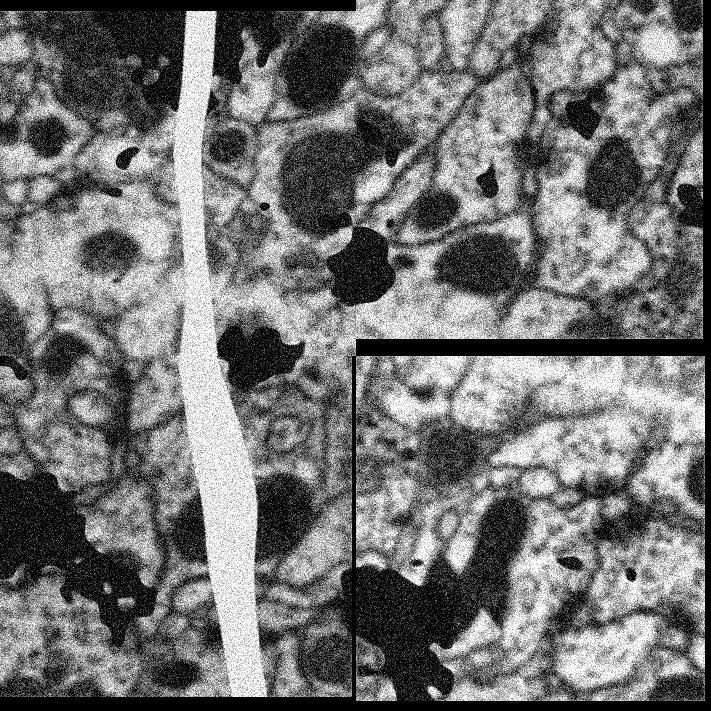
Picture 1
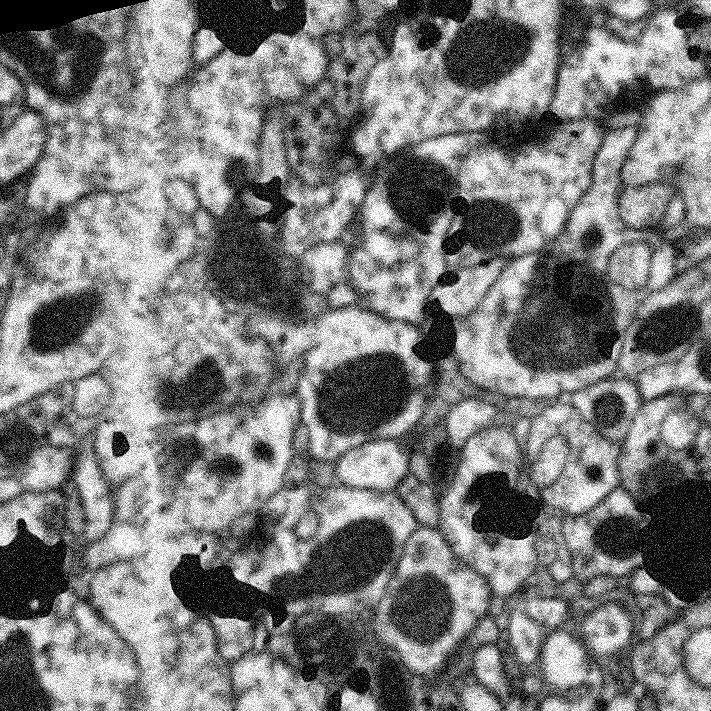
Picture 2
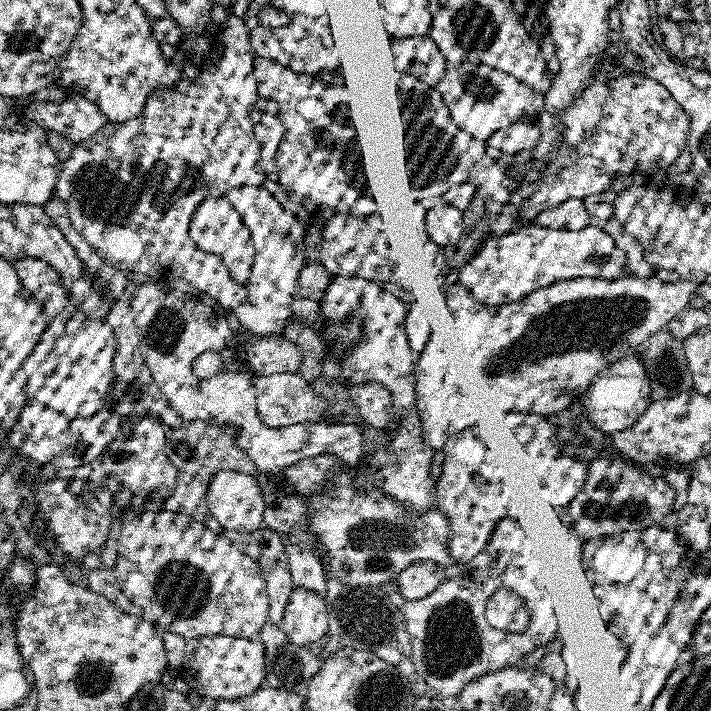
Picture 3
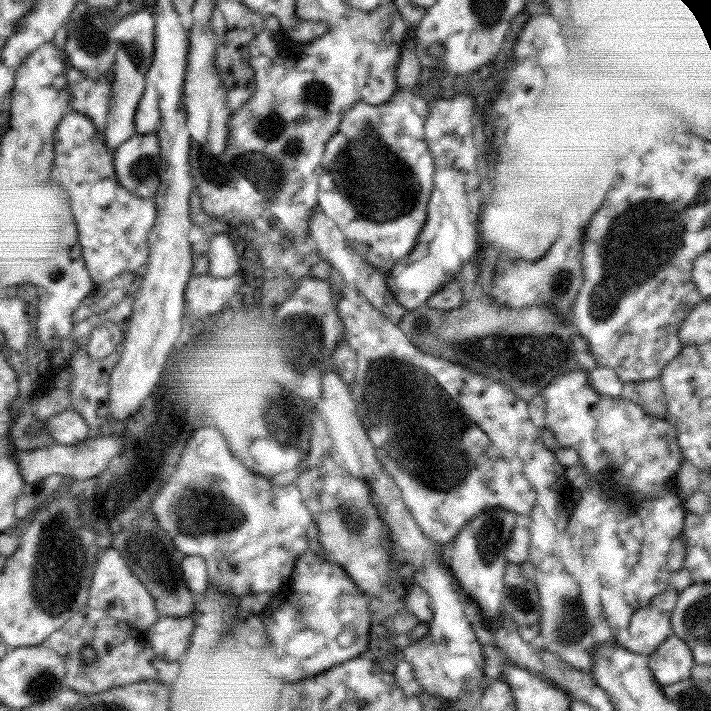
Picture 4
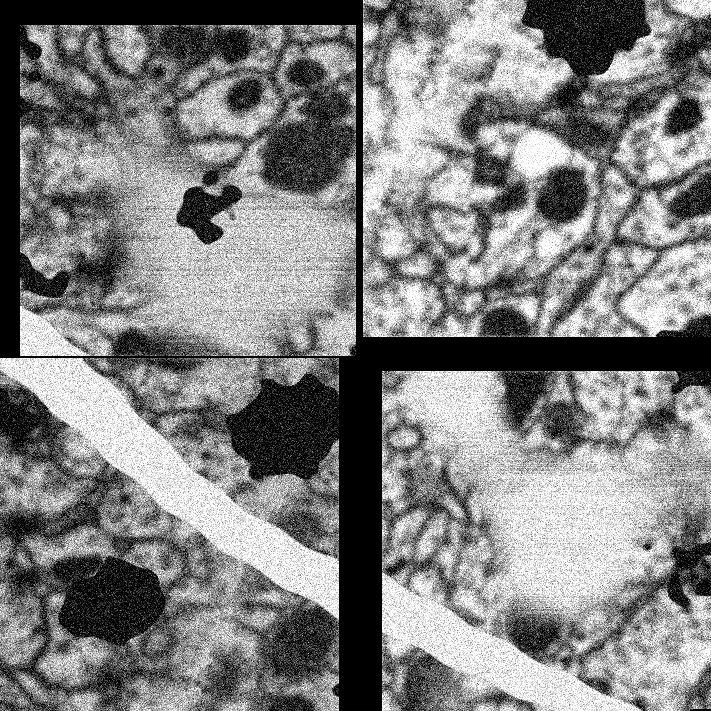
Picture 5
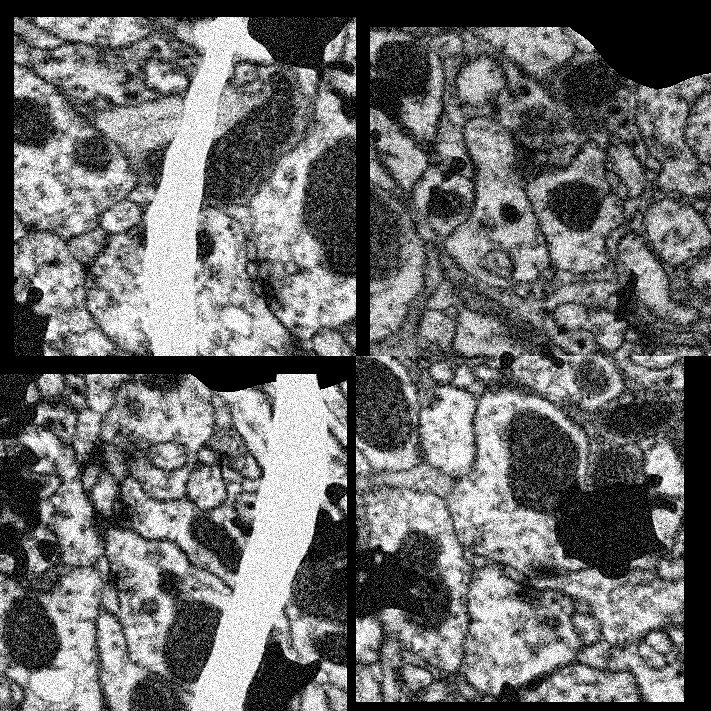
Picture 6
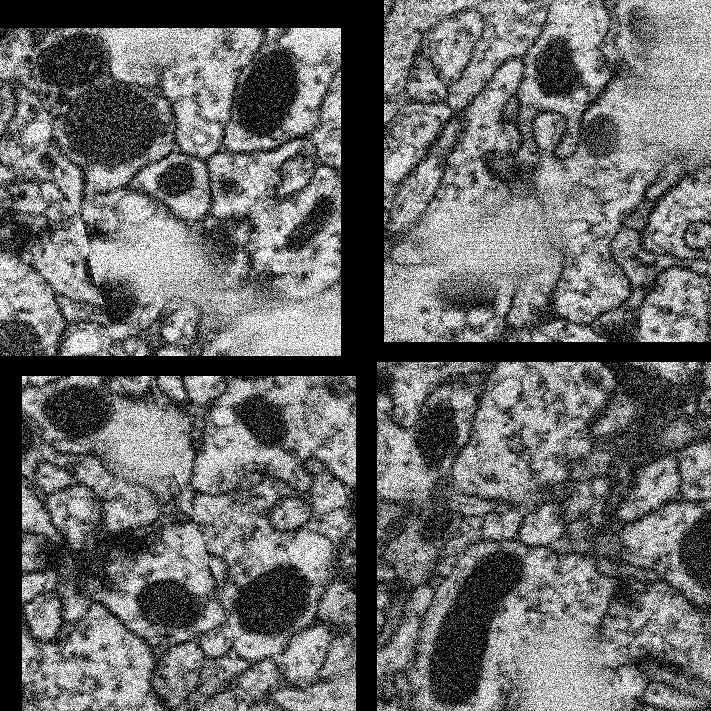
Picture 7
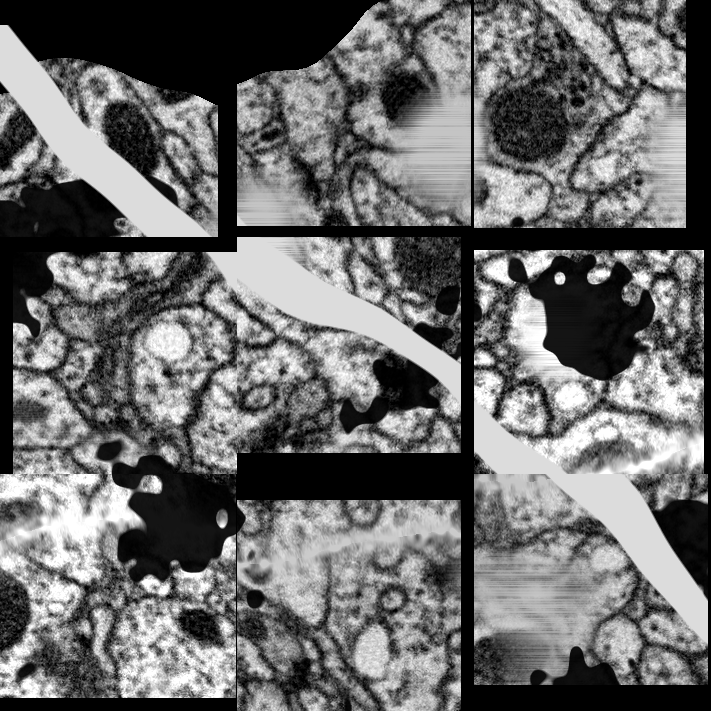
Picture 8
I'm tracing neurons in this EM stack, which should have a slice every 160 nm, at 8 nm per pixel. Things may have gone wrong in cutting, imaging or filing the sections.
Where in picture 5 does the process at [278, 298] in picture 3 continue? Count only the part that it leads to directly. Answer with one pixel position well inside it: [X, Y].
[394, 242]

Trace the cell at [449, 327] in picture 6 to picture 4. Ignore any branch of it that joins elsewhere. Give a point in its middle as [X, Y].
[223, 261]

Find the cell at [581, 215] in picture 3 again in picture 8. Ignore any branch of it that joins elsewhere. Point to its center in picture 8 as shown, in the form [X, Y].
[575, 389]

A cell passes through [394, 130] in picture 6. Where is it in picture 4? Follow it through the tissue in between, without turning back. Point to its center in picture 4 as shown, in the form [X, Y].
[146, 118]

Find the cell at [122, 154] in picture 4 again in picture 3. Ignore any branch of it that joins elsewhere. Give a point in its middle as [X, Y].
[482, 101]

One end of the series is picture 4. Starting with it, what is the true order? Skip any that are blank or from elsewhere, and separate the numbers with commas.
4, 6, 2, 1, 7, 8, 5, 3

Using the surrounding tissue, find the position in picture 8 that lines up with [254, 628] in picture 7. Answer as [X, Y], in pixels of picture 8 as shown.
[427, 705]

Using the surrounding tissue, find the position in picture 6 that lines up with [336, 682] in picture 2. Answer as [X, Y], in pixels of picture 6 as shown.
[660, 469]

